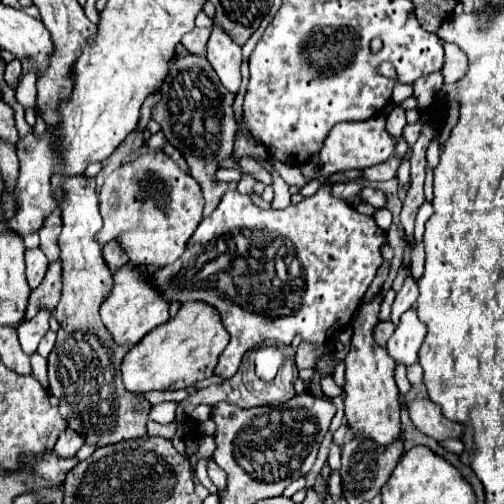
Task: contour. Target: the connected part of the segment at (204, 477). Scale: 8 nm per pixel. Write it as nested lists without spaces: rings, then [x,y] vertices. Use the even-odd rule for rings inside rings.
[[[200,458],[198,460],[198,478],[200,478],[200,482],[210,490],[210,494],[214,494],[214,484],[212,484],[212,480],[210,480],[210,476],[208,476],[208,458]]]

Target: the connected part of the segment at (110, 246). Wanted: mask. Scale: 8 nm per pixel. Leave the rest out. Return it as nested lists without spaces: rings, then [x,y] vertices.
[[[108,242],[106,246],[102,246],[102,254],[104,254],[104,260],[106,264],[110,266],[110,270],[118,270],[120,266],[128,264],[128,258],[126,258],[126,252],[122,250],[122,246],[118,246],[118,242]]]

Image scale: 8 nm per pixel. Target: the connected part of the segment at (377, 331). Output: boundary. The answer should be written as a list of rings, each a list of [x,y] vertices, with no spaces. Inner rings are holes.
[[[378,322],[378,326],[374,328],[374,338],[376,338],[376,342],[384,348],[386,346],[386,342],[388,342],[388,338],[392,336],[392,332],[394,332],[394,324],[392,322]]]

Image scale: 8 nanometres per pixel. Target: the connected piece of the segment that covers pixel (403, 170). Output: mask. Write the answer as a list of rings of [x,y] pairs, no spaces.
[[[410,148],[406,150],[404,156],[406,156],[406,160],[402,160],[402,164],[400,164],[400,168],[398,168],[398,174],[396,174],[396,178],[398,178],[400,184],[410,182]]]

